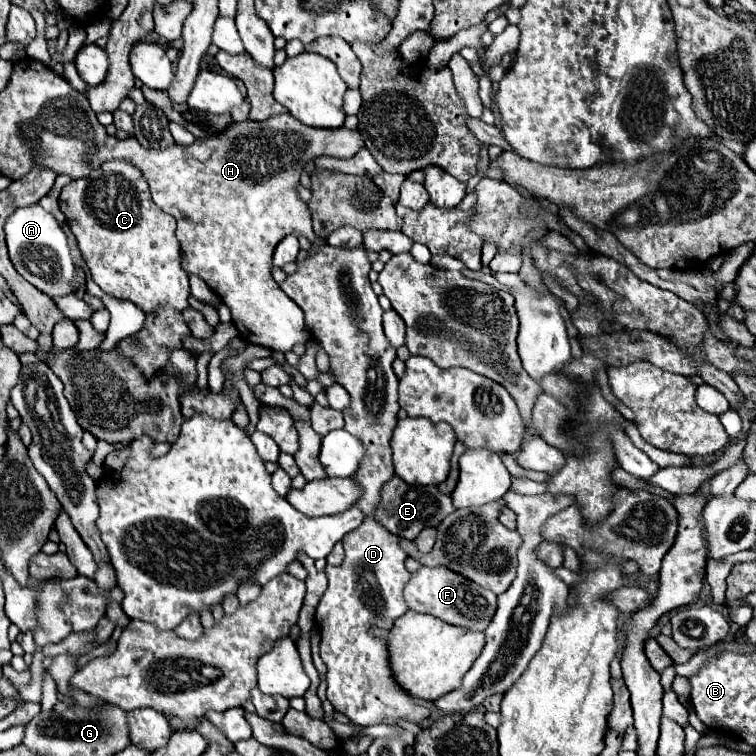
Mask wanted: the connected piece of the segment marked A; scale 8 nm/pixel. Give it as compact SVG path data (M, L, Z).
M39 203L15 209L5 221L5 237L9 259L23 279L27 279L49 297L63 297L73 291L71 279L75 275L75 265L69 255L67 237L55 217L47 213Z

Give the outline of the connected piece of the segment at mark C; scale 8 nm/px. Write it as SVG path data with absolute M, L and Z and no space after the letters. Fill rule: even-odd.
M109 161L91 171L89 177L71 181L59 195L59 205L67 217L67 225L79 241L81 255L91 279L109 295L133 301L143 311L153 311L161 303L173 305L177 311L189 307L189 281L179 263L179 241L175 237L175 219L163 213L151 199L149 185L137 167L127 161Z

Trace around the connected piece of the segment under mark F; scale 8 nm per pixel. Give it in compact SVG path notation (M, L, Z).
M421 567L413 573L411 581L403 591L405 603L409 609L417 613L427 613L443 623L467 629L467 631L485 631L487 623L491 623L497 609L497 595L473 581L457 575L445 567Z

